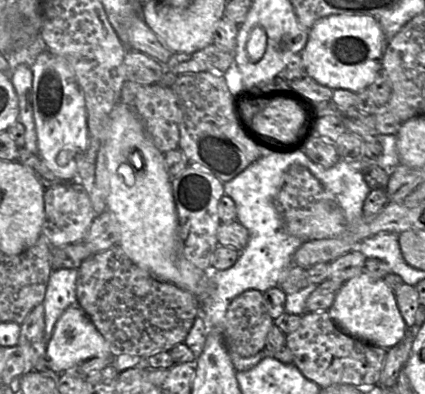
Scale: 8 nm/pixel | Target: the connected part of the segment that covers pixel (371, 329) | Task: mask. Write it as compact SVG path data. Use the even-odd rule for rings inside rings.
M364 271L342 284L328 313L334 323L349 335L385 349L398 344L407 329L394 290L383 278L372 277Z

